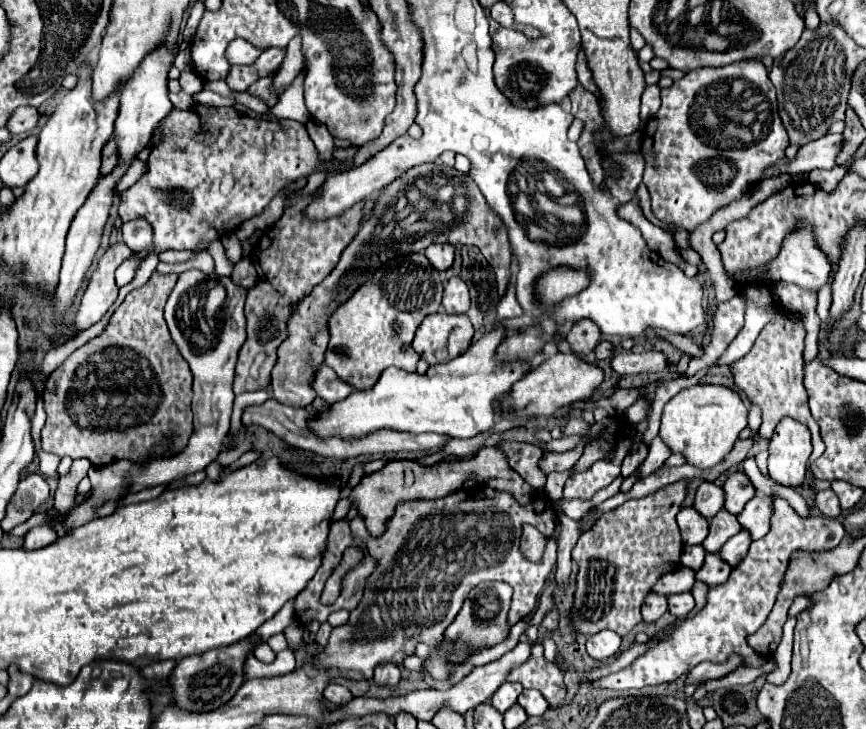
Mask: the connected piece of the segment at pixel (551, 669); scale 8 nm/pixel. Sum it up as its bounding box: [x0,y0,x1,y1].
[510,644,566,706]

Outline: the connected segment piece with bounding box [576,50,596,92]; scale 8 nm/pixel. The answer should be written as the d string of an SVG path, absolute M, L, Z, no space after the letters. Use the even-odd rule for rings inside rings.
M580 50L580 54L578 54L576 70L578 70L578 80L580 80L580 84L582 84L586 90L594 92L594 90L596 90L596 86L594 86L594 82L592 82L592 74L590 74L590 70L588 70L588 66L586 66L584 52L582 52L582 50Z

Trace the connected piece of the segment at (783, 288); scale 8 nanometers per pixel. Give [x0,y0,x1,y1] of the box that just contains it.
[776,282,820,360]

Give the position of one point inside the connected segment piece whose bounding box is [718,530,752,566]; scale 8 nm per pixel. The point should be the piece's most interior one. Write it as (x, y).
(733, 551)

